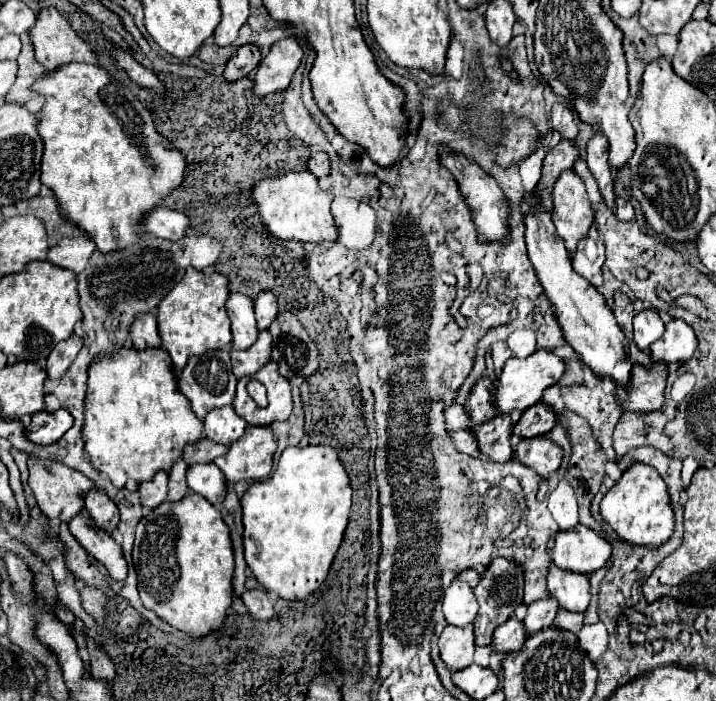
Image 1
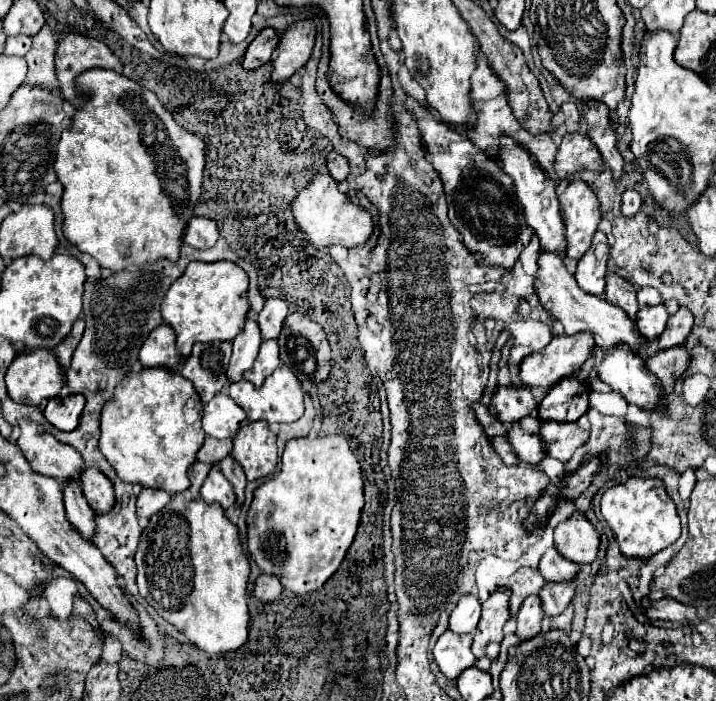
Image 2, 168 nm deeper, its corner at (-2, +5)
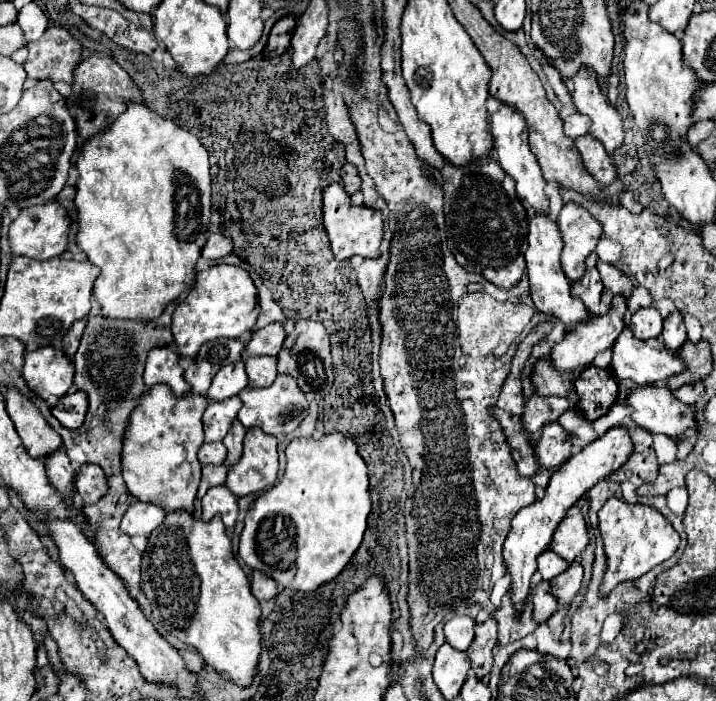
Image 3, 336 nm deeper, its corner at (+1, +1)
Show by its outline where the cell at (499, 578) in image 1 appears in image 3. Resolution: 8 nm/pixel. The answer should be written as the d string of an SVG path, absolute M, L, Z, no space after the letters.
M489 618L475 626L475 640L467 654L471 658L471 674L485 678L493 666L493 648L497 646L497 620Z

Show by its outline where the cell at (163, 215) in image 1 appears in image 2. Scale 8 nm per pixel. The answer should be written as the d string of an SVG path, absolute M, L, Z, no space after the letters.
M192 218L184 232L184 242L198 250L212 248L218 238L220 238L220 232L216 222L208 218Z

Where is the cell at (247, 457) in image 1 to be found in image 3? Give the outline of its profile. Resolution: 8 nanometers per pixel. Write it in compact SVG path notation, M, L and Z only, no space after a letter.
M249 428L243 440L243 456L237 466L229 470L225 486L241 498L273 486L277 472L277 438L257 428Z

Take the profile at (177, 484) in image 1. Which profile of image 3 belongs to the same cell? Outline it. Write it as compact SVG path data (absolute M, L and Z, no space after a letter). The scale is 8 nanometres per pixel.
M203 466L203 476L199 482L199 490L197 490L197 498L203 498L203 494L217 484L223 484L227 478L227 468L221 466Z

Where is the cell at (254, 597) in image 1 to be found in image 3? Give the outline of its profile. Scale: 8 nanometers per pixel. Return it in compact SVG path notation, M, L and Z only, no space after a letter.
M255 570L253 576L251 576L251 592L259 602L271 600L271 598L277 596L277 582Z

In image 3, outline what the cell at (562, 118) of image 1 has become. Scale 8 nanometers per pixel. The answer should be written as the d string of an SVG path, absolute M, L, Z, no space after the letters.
M573 112L567 118L563 118L563 124L565 124L563 130L569 138L577 138L577 136L583 136L589 132L589 118L585 118L579 112Z

